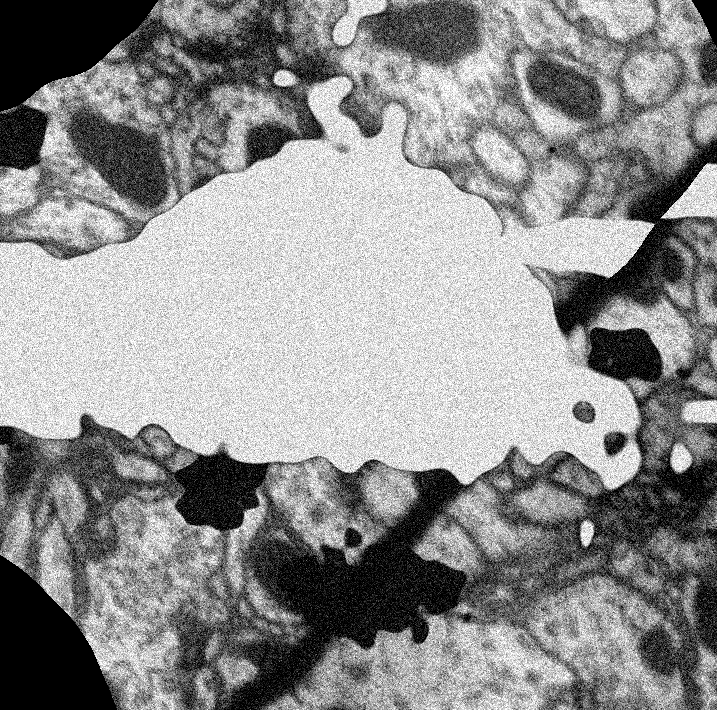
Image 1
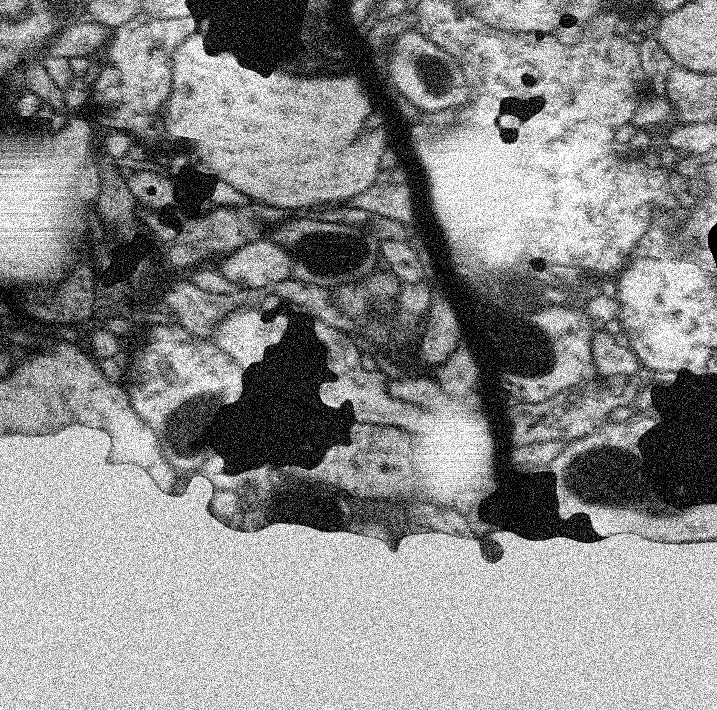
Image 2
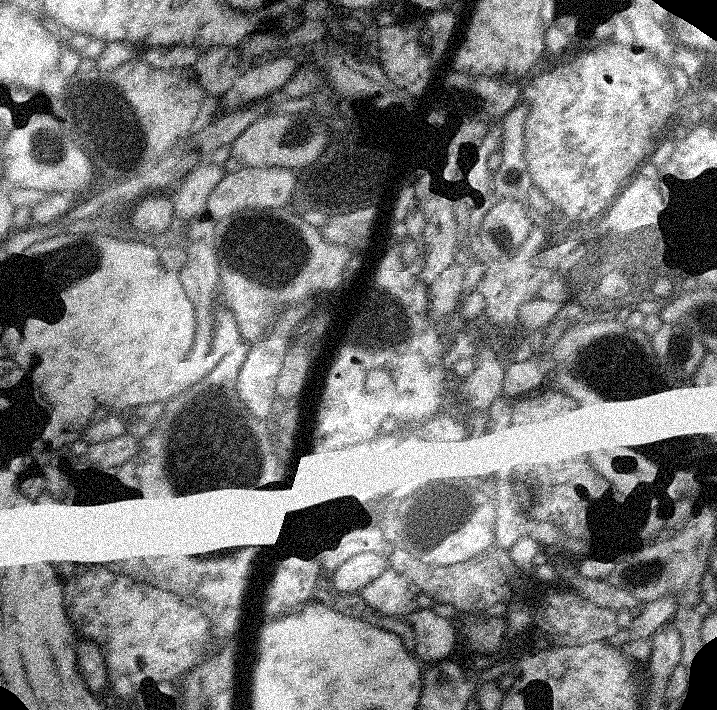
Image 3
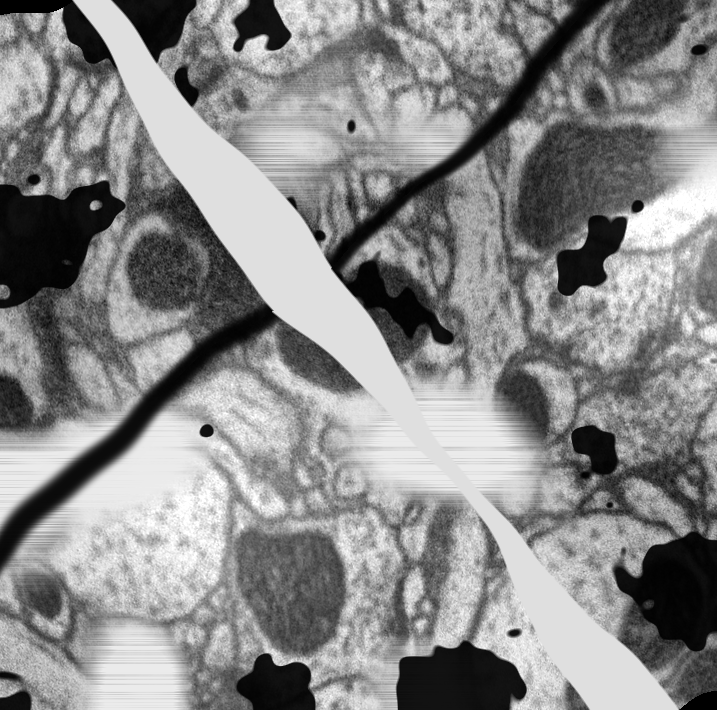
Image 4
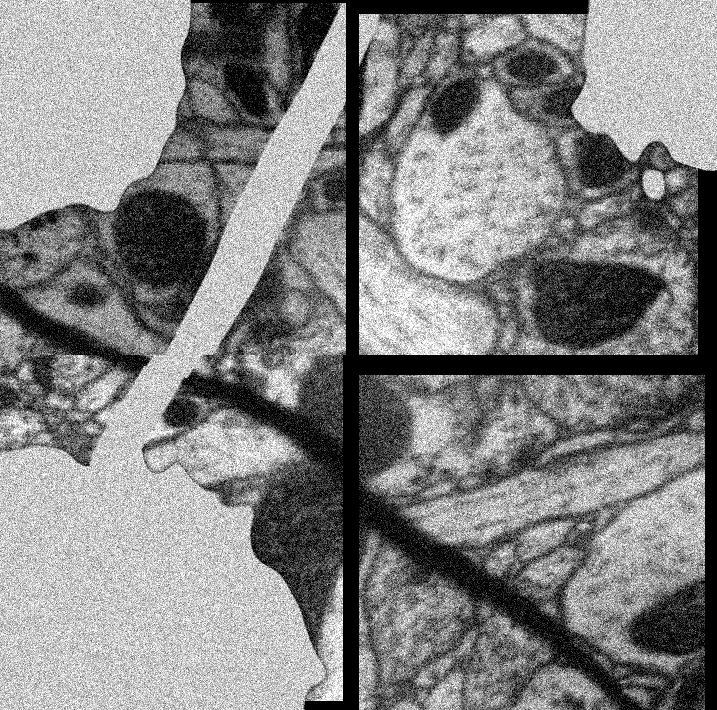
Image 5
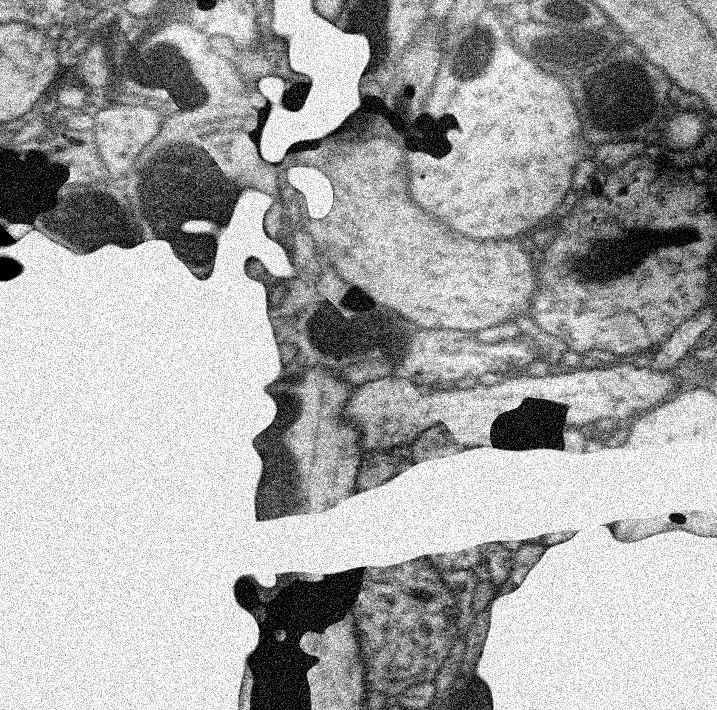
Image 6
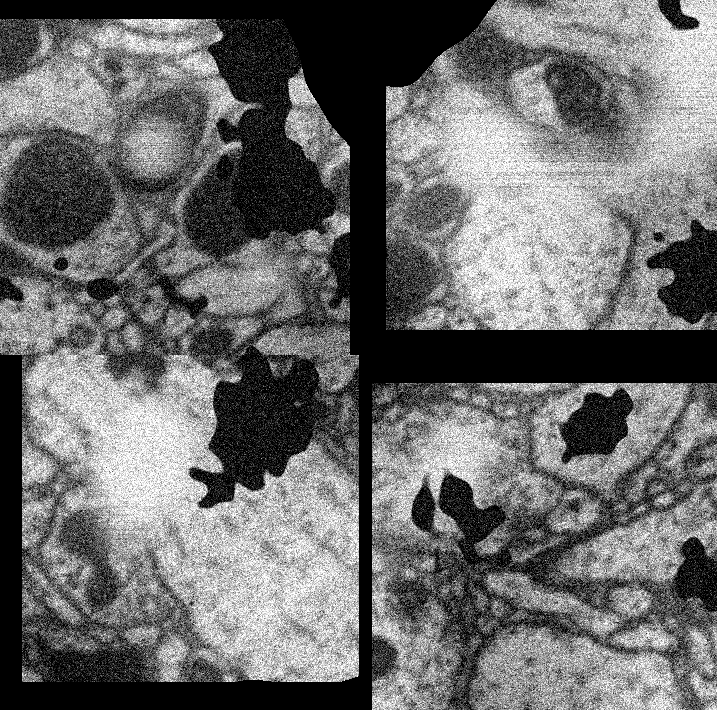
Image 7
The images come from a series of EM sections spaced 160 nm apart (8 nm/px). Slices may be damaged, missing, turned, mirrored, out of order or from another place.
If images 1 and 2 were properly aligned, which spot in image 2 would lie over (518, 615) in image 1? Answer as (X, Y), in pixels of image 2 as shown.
(92, 324)

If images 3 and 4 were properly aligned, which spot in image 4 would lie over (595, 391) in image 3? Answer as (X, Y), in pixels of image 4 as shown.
(576, 207)

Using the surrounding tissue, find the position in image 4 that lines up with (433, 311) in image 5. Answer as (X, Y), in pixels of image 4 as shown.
(268, 453)

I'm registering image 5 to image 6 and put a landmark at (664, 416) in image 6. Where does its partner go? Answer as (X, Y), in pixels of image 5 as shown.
(668, 493)

